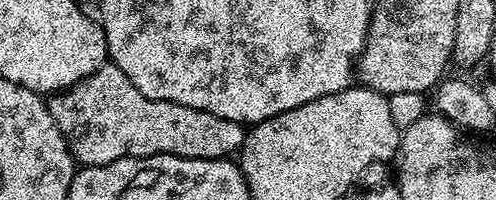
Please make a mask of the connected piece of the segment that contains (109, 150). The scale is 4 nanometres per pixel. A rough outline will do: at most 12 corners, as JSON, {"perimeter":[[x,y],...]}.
{"perimeter":[[99,66],[47,104],[80,166],[231,159],[245,127]]}

